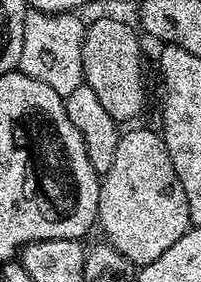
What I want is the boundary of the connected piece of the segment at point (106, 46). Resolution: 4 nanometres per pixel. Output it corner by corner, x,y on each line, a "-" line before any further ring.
99,18
96,22
88,21
83,32
83,81
86,86
93,88
109,116
113,116
113,120
120,124
133,121
147,102
147,86
143,83
143,50
139,47
140,35
132,30
119,18

